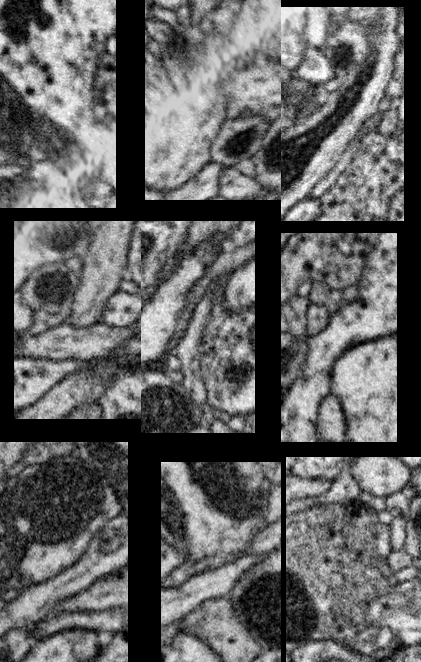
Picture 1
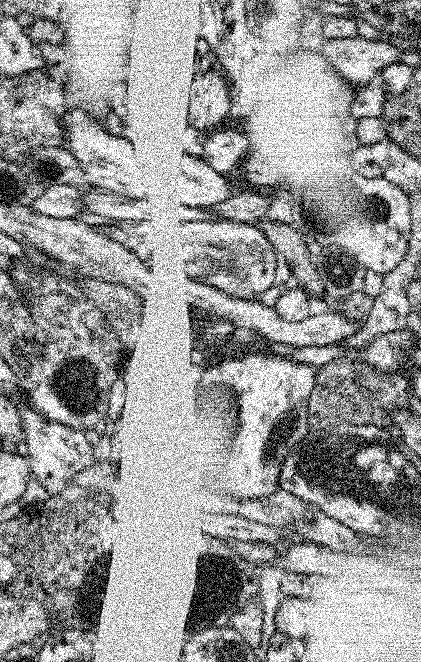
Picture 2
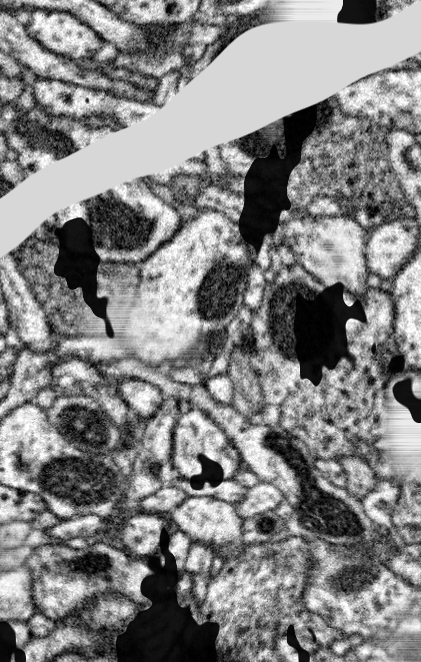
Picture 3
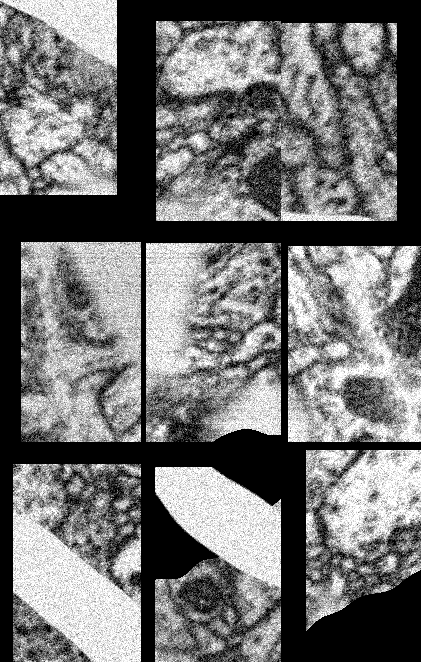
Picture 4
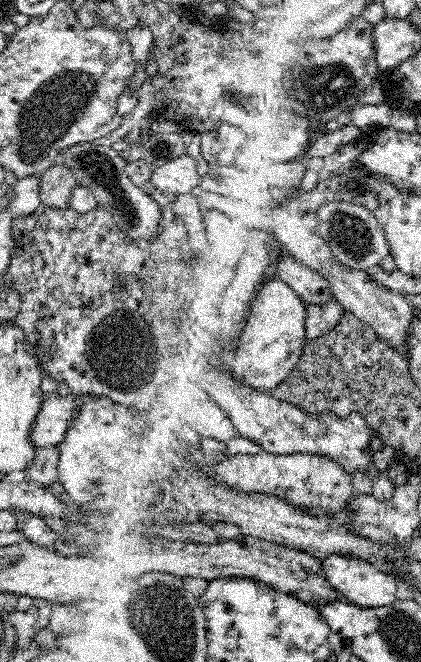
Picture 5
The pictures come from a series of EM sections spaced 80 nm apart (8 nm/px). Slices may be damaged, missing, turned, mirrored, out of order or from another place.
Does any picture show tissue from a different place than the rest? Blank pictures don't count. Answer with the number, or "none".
none

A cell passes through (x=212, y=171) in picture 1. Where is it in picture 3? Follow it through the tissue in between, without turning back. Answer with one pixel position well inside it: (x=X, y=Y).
(x=227, y=489)

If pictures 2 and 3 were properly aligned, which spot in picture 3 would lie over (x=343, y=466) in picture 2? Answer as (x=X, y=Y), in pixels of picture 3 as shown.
(x=104, y=221)

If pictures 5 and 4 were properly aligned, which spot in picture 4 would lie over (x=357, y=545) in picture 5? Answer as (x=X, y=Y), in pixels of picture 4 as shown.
(x=327, y=58)

